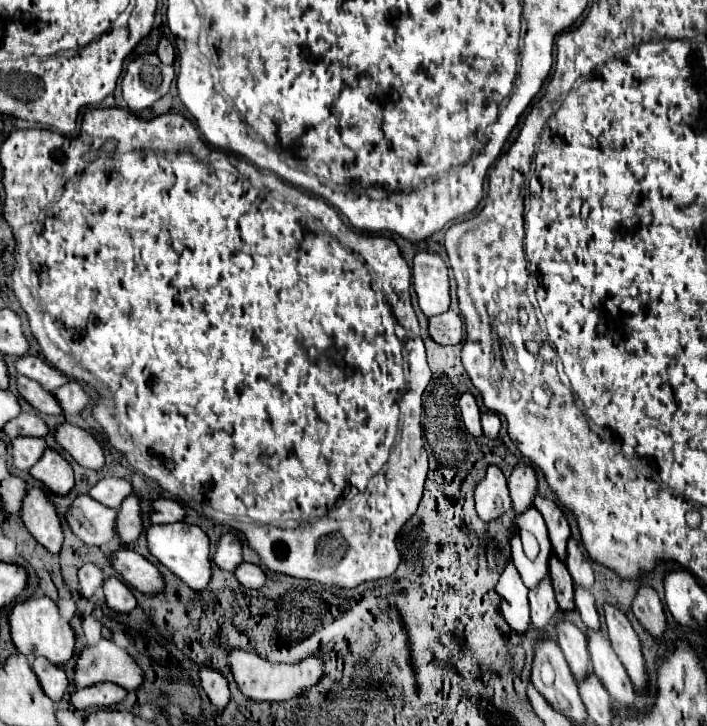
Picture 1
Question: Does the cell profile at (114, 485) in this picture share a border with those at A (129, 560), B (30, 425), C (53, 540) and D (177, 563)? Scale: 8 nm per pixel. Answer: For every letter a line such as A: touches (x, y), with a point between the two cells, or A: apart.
A: apart
B: apart
C: apart
D: apart

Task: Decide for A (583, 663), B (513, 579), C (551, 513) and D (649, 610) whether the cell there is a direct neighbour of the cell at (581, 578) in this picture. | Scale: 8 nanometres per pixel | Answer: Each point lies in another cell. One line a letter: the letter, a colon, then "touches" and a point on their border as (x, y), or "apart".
A: apart
B: apart
C: touches (566, 549)
D: apart

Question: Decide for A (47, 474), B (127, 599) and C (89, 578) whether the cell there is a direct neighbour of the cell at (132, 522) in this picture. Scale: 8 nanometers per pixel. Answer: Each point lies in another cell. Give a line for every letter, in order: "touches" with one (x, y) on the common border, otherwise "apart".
A: apart
B: apart
C: apart

